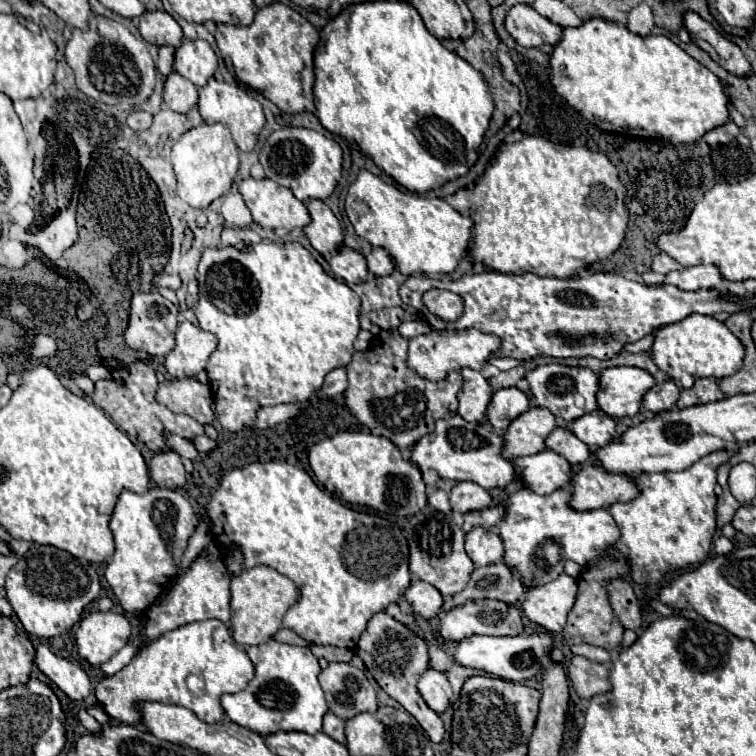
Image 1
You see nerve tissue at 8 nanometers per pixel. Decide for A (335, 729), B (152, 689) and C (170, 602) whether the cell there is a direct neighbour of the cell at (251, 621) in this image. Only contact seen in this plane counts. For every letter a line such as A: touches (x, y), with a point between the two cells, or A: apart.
A: apart
B: touches (233, 639)
C: touches (229, 600)

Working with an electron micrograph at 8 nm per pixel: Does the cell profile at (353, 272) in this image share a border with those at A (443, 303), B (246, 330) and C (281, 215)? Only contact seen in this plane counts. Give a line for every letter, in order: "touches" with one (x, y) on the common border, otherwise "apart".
A: apart
B: touches (340, 278)
C: apart

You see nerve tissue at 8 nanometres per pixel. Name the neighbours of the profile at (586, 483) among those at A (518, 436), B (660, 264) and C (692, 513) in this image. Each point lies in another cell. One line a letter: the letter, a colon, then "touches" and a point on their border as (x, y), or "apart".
A: apart
B: apart
C: touches (631, 499)

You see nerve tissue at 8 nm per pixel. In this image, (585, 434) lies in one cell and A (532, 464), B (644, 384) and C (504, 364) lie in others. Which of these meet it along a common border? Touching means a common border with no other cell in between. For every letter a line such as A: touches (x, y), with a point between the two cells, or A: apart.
A: apart
B: touches (607, 415)
C: apart

